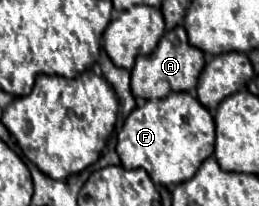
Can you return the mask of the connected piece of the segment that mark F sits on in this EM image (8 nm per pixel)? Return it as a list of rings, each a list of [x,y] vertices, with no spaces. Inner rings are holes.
[[[170,93],[158,101],[136,107],[118,133],[116,151],[126,169],[144,169],[158,185],[188,181],[200,163],[214,155],[214,119],[190,93]]]

